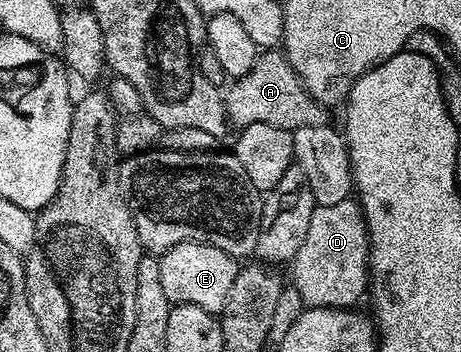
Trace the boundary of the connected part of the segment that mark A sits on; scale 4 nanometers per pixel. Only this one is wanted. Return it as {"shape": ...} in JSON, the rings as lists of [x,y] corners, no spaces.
{"shape":[[[264,49],[259,52],[250,73],[235,80],[232,88],[224,95],[224,112],[228,114],[229,124],[239,129],[250,125],[274,125],[278,129],[293,132],[302,129],[302,125],[322,125],[328,123],[325,104],[318,102],[304,88],[304,82],[294,73],[283,54],[276,49]]]}

